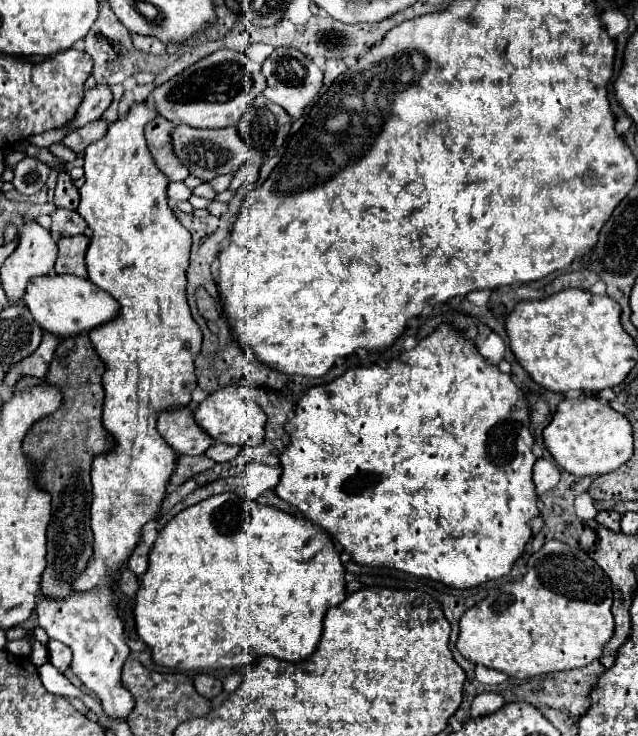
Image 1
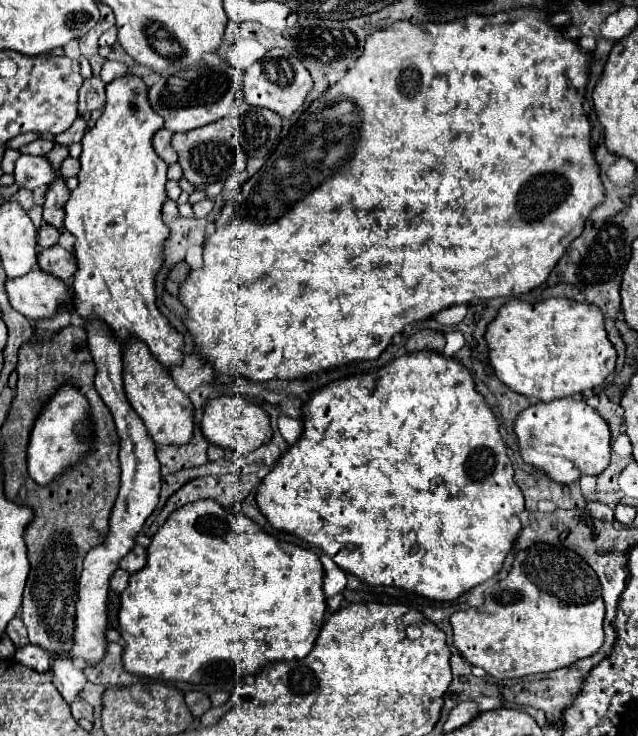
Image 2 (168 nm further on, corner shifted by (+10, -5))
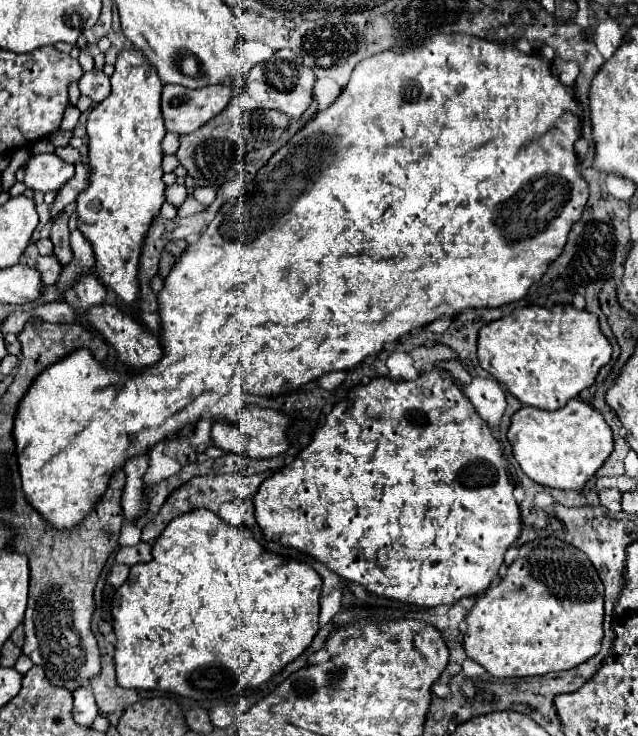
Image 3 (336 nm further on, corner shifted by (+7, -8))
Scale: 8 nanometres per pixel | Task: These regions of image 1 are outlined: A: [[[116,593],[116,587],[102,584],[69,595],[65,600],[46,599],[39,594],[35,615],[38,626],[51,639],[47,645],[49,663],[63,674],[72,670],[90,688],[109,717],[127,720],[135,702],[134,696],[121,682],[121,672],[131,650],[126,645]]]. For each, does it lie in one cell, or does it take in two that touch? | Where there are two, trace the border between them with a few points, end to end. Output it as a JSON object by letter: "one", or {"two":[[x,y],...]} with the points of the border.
{"A":{"two":[[51,640],[58,640],[69,648],[72,653],[69,668]]}}

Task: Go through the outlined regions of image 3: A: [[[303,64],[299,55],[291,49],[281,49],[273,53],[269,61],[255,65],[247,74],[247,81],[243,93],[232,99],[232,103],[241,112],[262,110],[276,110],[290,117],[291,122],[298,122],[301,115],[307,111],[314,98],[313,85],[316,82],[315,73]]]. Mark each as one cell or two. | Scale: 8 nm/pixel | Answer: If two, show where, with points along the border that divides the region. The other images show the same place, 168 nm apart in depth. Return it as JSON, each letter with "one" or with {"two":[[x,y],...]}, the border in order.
{"A":"one"}

